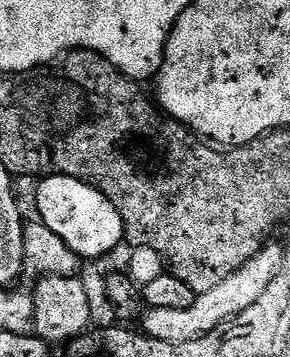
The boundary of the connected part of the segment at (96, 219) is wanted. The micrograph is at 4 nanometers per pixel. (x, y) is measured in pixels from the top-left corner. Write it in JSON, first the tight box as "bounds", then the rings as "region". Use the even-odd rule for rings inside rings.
{"bounds":[37,174,124,260],"region":[[[63,174],[42,177],[37,188],[38,219],[83,260],[102,258],[124,241],[122,217],[101,192]]]}

